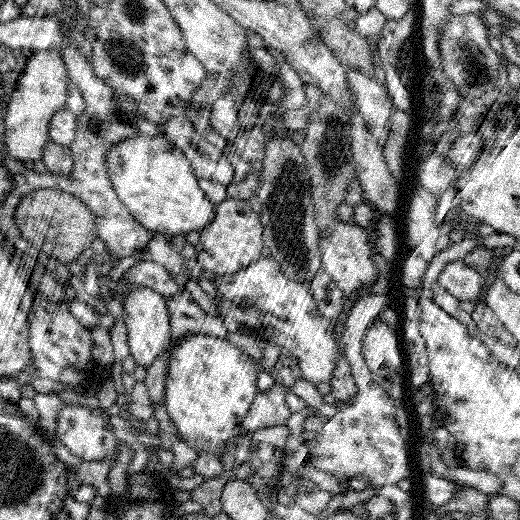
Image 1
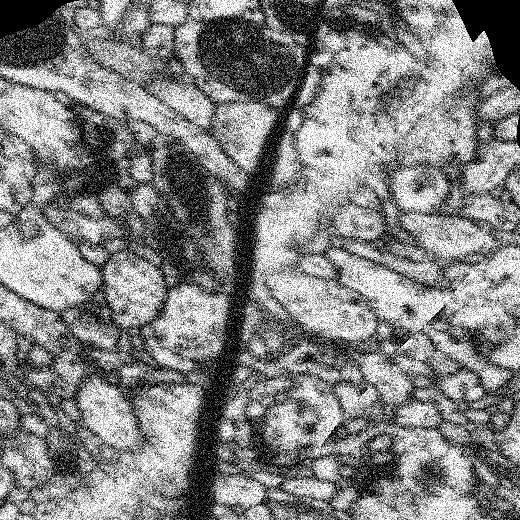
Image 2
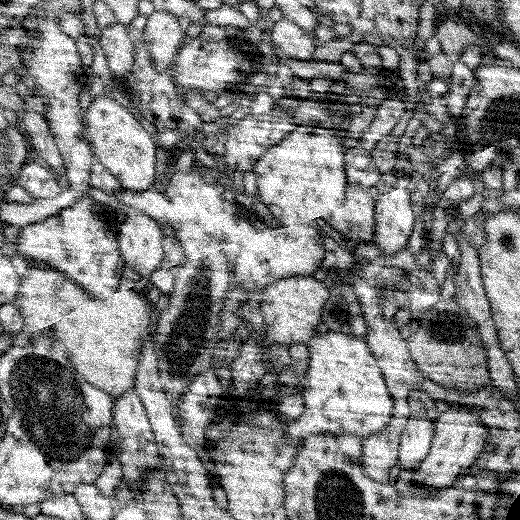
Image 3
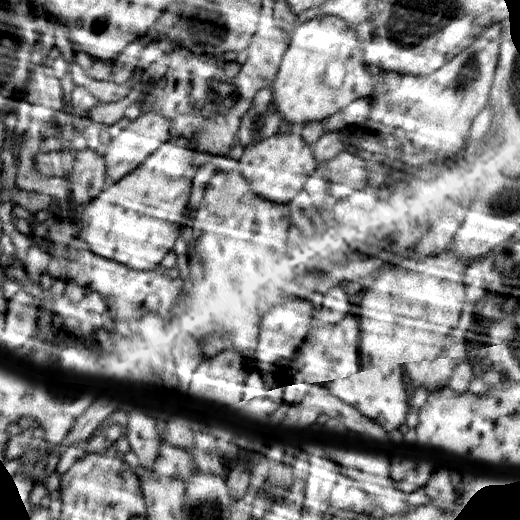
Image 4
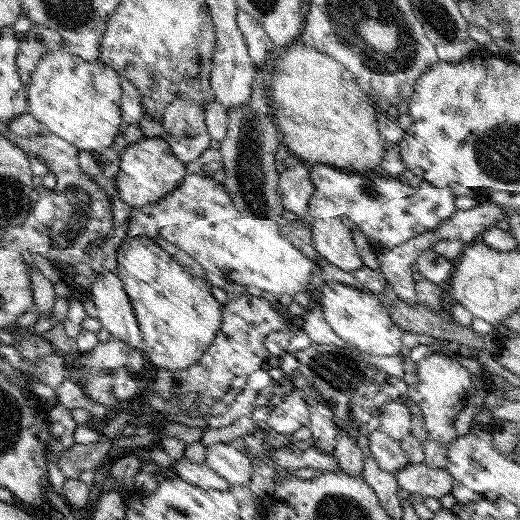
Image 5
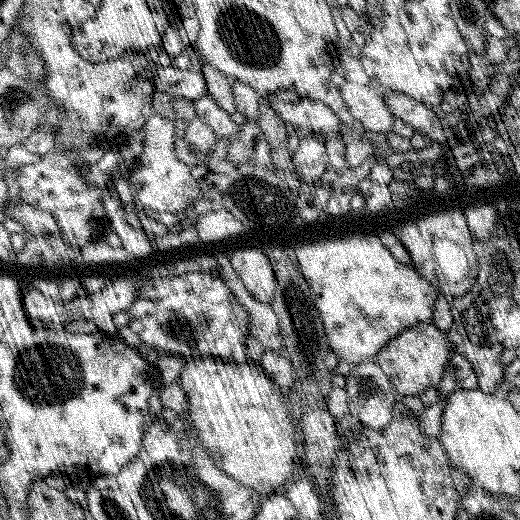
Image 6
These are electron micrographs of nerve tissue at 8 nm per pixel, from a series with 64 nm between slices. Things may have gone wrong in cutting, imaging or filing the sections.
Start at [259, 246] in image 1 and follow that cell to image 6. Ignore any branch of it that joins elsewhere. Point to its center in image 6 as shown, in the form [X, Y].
[415, 359]

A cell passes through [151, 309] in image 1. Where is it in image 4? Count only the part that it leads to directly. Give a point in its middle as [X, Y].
[125, 152]

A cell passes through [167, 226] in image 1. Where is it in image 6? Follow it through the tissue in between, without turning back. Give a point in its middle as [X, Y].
[483, 435]

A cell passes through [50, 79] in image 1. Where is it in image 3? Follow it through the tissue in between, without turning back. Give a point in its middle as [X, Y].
[457, 438]

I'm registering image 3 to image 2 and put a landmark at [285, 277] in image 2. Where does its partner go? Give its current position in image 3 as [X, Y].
[129, 185]

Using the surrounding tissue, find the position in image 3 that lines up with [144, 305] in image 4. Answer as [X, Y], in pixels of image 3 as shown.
[232, 148]

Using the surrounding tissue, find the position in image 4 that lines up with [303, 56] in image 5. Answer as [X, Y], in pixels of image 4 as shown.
[455, 265]

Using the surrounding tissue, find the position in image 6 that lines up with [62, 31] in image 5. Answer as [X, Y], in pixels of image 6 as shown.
[494, 506]

